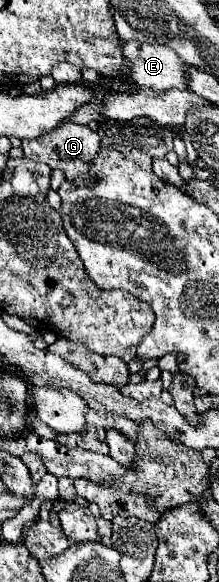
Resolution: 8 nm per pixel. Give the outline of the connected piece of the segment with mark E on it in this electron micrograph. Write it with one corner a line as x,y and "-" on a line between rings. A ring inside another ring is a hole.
139,42
123,44
123,56
133,66
131,78
155,92
181,90
185,84
185,62
169,46
151,46

